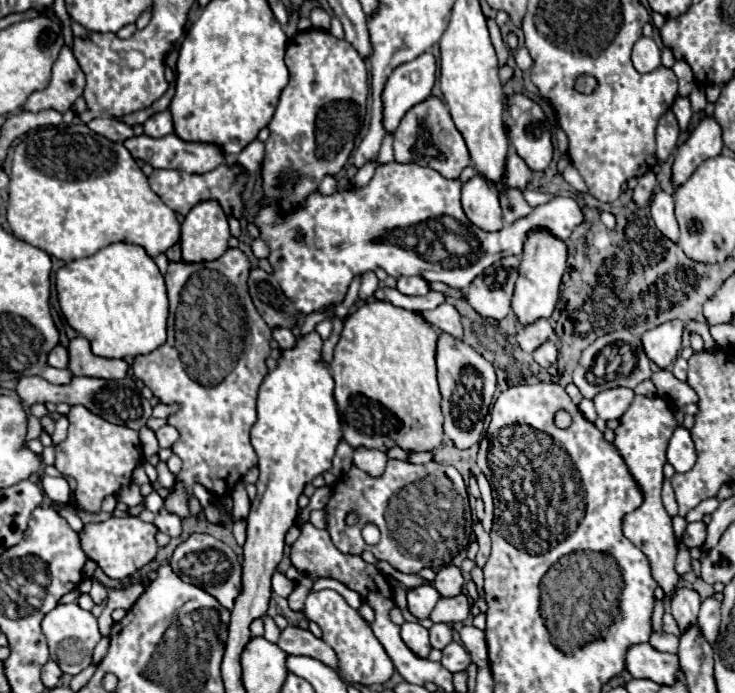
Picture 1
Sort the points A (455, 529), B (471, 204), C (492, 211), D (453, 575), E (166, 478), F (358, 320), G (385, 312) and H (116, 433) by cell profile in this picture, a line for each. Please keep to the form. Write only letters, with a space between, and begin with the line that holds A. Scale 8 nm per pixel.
A
B C
D
E
F G
H

